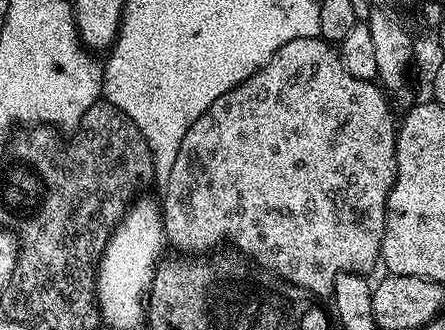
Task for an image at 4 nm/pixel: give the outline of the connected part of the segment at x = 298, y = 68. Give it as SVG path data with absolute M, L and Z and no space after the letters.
M319 37L314 39L299 39L298 41L286 41L286 45L282 45L282 49L278 49L278 53L274 53L274 57L270 57L268 64L262 69L258 69L246 81L242 81L234 89L230 89L226 93L222 93L222 97L218 97L218 101L214 101L214 105L210 105L206 109L206 113L202 113L202 117L198 117L198 121L194 121L194 125L190 125L190 129L186 129L186 137L182 137L182 145L178 149L178 157L174 161L174 165L170 169L170 181L163 184L164 203L162 202L162 218L164 221L164 233L169 244L173 243L176 249L200 249L196 247L212 247L215 243L220 243L223 239L229 239L236 246L241 247L249 256L255 257L267 270L276 272L286 281L290 281L294 285L298 285L303 291L308 292L309 296L324 295L331 296L334 281L339 277L341 271L354 271L357 273L368 273L375 263L381 262L380 246L382 245L382 237L384 236L384 218L388 212L388 194L392 191L392 186L396 180L396 132L398 130L397 116L392 116L392 111L388 108L388 99L383 95L385 92L381 90L375 82L366 80L358 80L352 77L350 73L343 68L340 60L339 50L333 44L327 43Z

